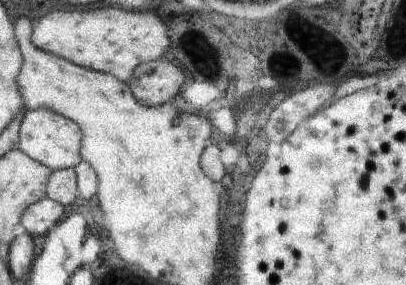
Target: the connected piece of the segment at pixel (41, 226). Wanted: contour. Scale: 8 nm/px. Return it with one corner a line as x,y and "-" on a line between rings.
43,197
25,209
21,215
20,230
31,237
43,237
56,223
64,219
64,205

